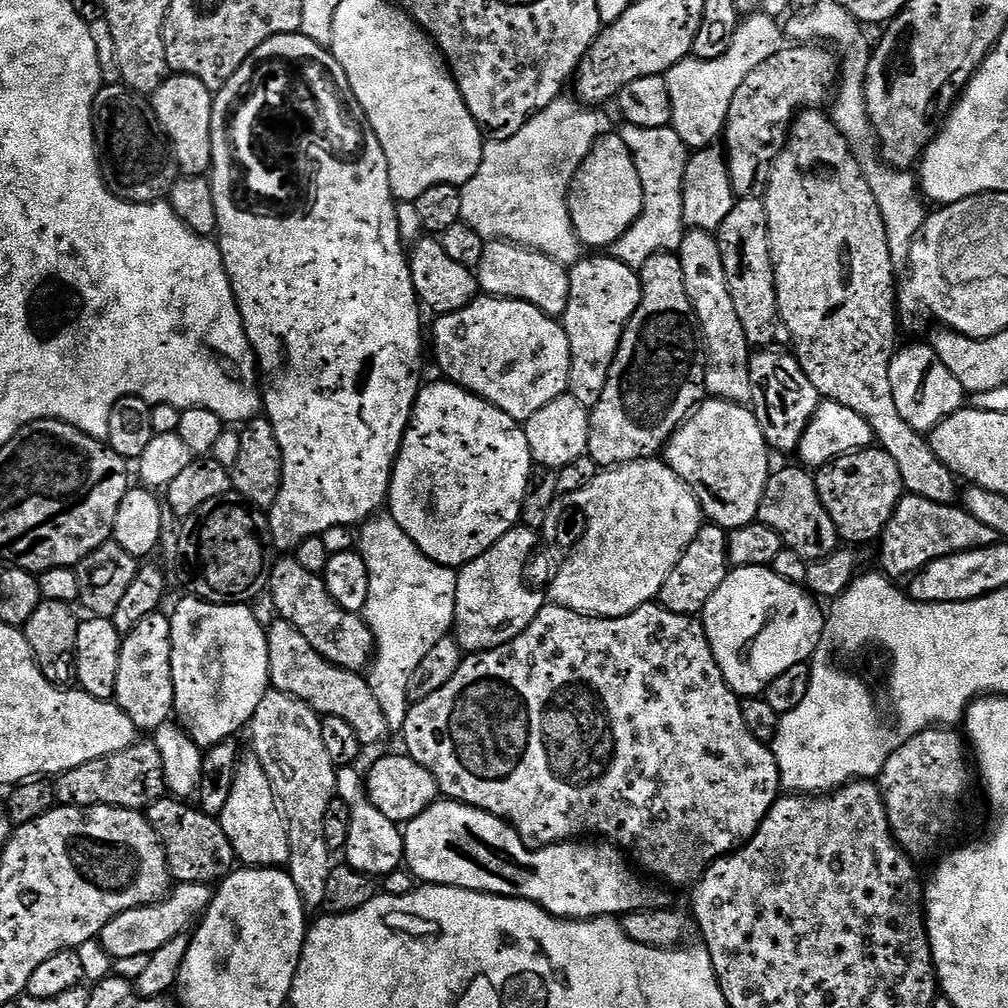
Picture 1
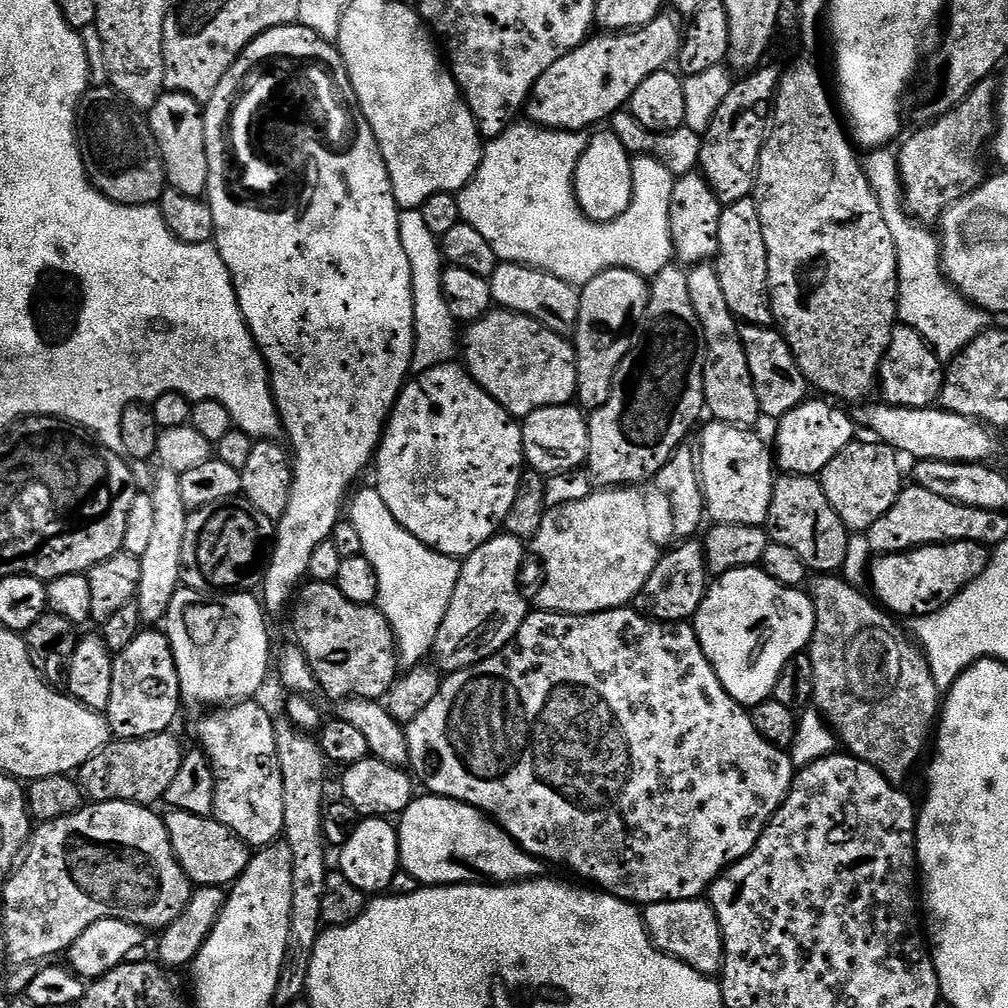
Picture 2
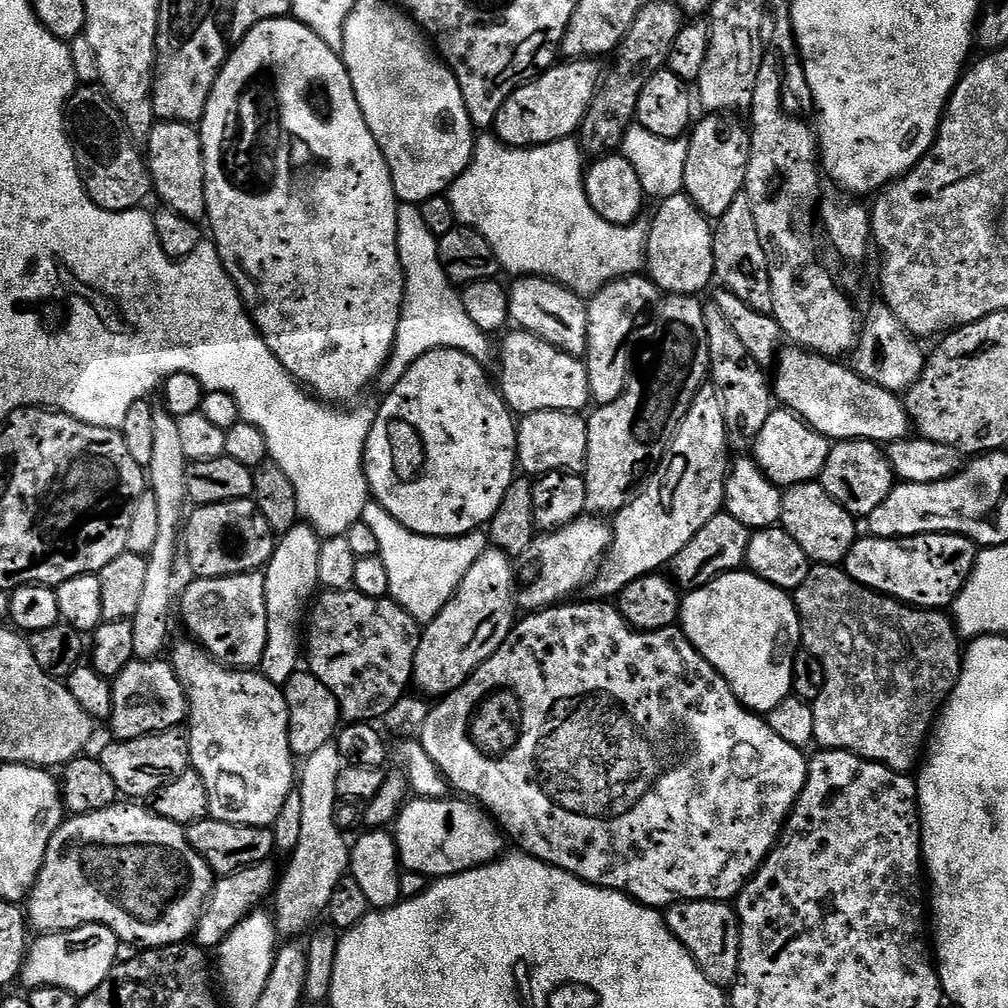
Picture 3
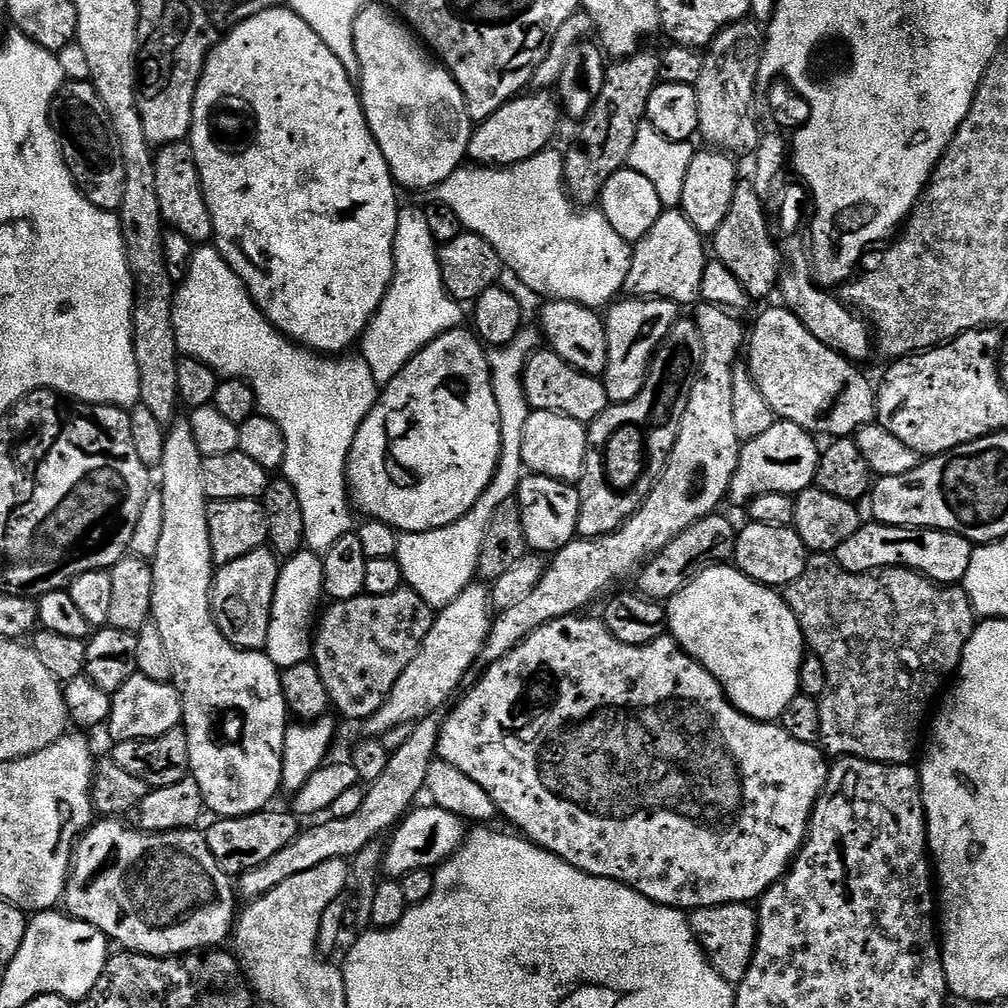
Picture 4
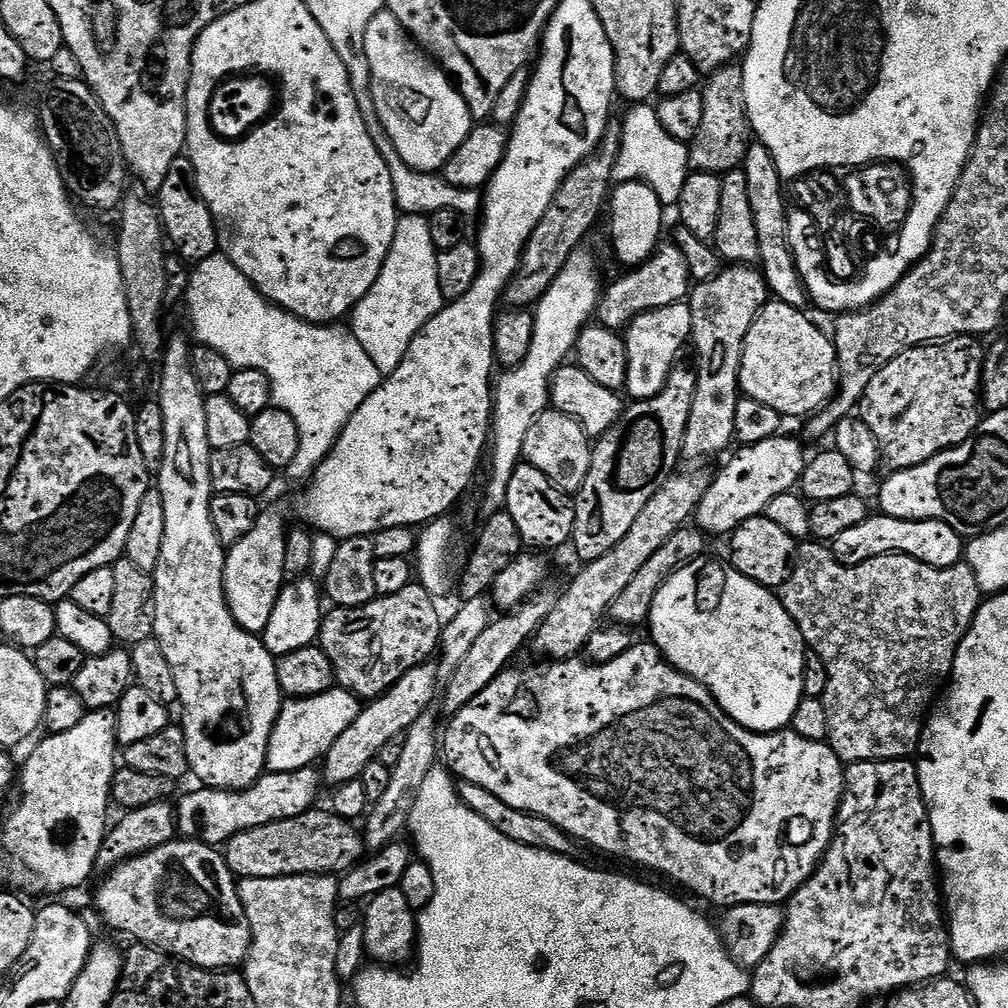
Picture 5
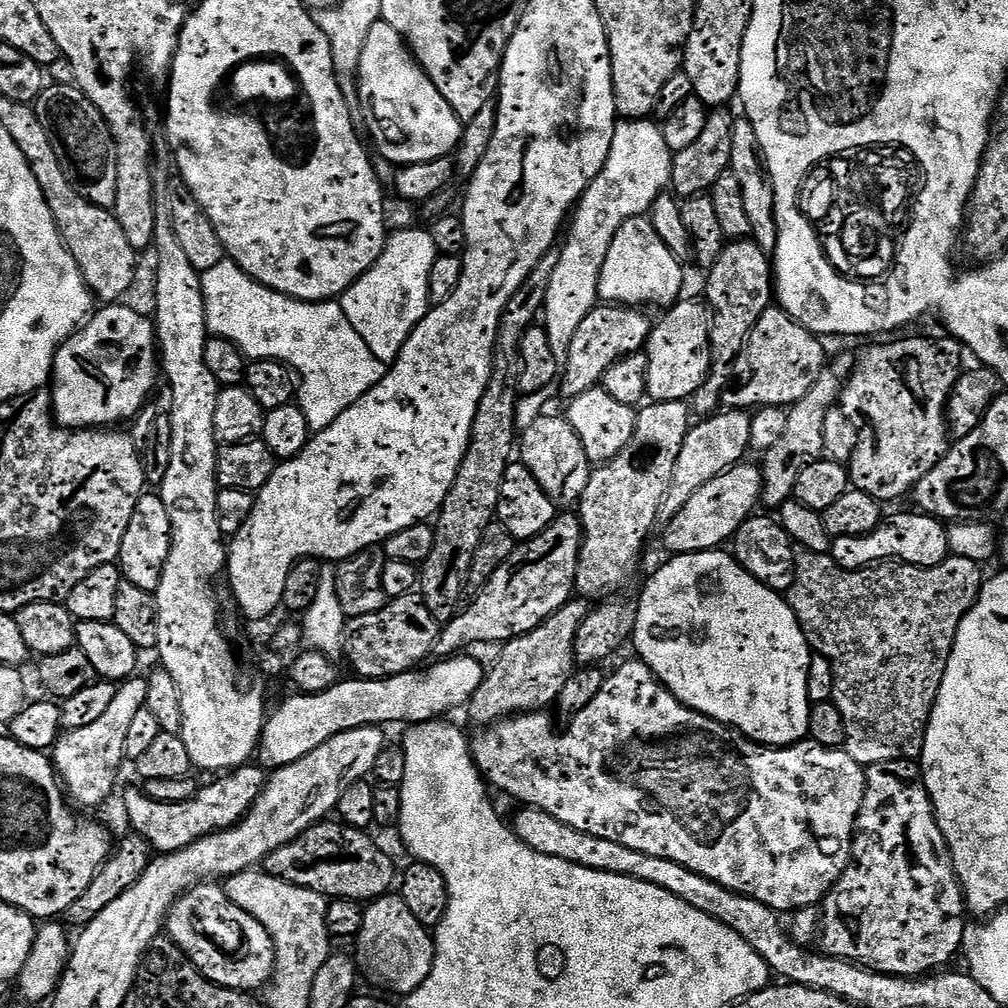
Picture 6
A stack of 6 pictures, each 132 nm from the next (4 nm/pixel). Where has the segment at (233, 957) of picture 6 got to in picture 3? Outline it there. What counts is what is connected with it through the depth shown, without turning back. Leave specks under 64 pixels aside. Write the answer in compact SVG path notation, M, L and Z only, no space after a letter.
M117 802L106 810L91 812L85 816L72 816L65 819L59 830L50 838L50 846L46 846L46 858L42 862L42 870L36 879L36 885L28 894L26 901L26 920L37 933L69 932L87 924L101 924L106 926L117 938L121 945L137 944L137 949L165 948L171 944L183 944L195 933L196 923L199 922L204 907L208 905L208 896L212 893L214 873L212 867L192 849L188 841L185 825L175 824L172 820L162 818L151 807L144 808L140 802Z

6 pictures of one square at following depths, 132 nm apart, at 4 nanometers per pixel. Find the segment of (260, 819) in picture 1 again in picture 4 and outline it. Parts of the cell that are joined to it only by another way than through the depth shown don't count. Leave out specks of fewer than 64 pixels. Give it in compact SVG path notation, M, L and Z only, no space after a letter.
M187 419L173 420L164 434L162 462L158 469L163 519L158 554L150 561L154 574L151 623L156 625L162 636L166 655L170 658L170 669L173 670L171 683L179 690L184 703L182 727L188 732L190 746L188 770L191 779L198 782L198 790L202 790L205 809L213 812L211 815L216 818L249 816L265 811L276 792L281 791L282 750L284 736L290 727L290 711L283 696L281 669L270 662L268 653L263 650L251 652L234 646L218 630L212 617L214 565L208 529L210 501L202 490L203 461Z

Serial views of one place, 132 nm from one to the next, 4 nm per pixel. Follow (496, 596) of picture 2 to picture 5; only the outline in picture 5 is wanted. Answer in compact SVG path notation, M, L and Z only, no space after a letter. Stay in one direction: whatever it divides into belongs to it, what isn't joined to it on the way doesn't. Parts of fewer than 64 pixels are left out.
M432 662L419 664L414 666L414 670L405 674L394 687L389 688L383 696L375 697L369 703L372 704L369 708L368 705L361 707L358 718L354 718L354 726L350 726L350 730L346 730L346 734L342 734L342 738L338 738L334 746L330 746L328 755L324 757L323 779L327 783L329 780L332 786L359 780L366 766L370 766L370 762L379 757L382 746L386 746L390 738L403 736L410 726L414 726L414 722L418 722L420 715L433 705L432 698L436 694L436 684L438 685L437 665Z

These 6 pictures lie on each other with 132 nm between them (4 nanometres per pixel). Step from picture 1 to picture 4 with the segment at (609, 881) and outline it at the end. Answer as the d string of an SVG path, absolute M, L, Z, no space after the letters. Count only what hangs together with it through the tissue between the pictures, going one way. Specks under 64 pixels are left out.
M435 806L420 807L413 807L391 833L392 841L387 841L382 868L387 875L388 872L392 875L389 877L399 878L423 868L435 870L463 845L466 835L465 821L450 814L450 810L442 810Z

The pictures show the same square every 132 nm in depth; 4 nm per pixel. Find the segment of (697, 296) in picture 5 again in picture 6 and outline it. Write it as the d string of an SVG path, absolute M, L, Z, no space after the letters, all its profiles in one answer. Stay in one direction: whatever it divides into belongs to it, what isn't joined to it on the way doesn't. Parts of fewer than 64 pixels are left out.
M736 238L725 243L720 250L720 257L712 263L707 272L708 285L704 288L703 299L710 313L708 346L712 349L712 362L715 367L690 401L695 415L697 412L697 417L700 418L713 415L721 407L726 383L724 384L724 372L720 368L726 367L732 359L732 363L737 359L748 338L748 331L758 322L758 318L762 318L762 314L774 300L773 265L769 255L751 238Z

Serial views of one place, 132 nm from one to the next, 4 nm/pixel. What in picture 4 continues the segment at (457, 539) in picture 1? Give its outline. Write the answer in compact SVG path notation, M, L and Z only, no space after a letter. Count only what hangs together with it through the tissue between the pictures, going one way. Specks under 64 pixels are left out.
M461 326L443 332L434 342L430 342L420 353L412 359L401 372L379 393L376 404L370 414L362 422L358 434L348 451L348 495L350 503L361 517L377 520L396 529L397 533L429 532L435 528L445 528L458 518L462 518L482 498L482 494L490 486L496 473L498 458L500 457L500 419L498 418L498 402L494 402L494 390L490 378L488 352L475 331Z

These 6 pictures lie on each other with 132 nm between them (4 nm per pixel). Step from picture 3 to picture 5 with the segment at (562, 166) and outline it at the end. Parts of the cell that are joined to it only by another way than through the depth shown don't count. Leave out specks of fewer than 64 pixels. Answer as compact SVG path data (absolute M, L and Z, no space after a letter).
M368 110L363 113L364 126L382 162L386 162L386 170L389 171L390 182L394 188L394 198L397 209L406 216L433 216L438 210L454 210L458 215L471 218L479 213L482 208L482 196L479 191L471 188L455 188L443 180L443 177L430 172L415 172L394 150L394 146L388 143L388 138L384 134L384 129L380 127L375 111Z

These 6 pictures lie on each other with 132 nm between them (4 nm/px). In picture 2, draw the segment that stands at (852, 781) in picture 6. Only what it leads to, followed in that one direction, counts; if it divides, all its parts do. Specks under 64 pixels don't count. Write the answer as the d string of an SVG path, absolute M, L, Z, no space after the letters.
M625 606L615 608L609 612L595 612L585 616L571 616L561 612L542 612L539 610L529 611L528 616L522 622L522 626L517 630L516 637L512 639L502 650L498 650L490 658L486 658L477 664L471 664L469 668L461 668L460 671L454 672L443 677L440 685L438 698L418 714L411 724L407 725L408 733L408 758L411 767L416 767L415 775L424 779L424 784L429 793L433 796L445 796L451 800L457 800L463 804L469 804L471 808L478 808L485 816L491 816L504 831L509 832L512 837L520 844L520 847L526 849L532 856L539 856L541 860L552 864L568 864L568 868L576 876L581 876L581 881L603 890L609 896L616 896L619 900L626 900L629 904L637 906L647 906L666 902L667 900L698 900L707 893L710 885L718 879L724 869L730 865L736 864L758 842L762 830L772 820L772 815L782 806L782 802L788 796L788 791L792 788L794 779L794 765L792 757L783 748L776 748L758 730L754 730L754 722L750 715L749 709L745 705L738 703L735 698L728 693L722 686L714 666L706 658L702 650L700 640L696 636L695 627L691 623L681 622L679 624L662 624L659 620L649 620L641 612L636 611L635 607Z

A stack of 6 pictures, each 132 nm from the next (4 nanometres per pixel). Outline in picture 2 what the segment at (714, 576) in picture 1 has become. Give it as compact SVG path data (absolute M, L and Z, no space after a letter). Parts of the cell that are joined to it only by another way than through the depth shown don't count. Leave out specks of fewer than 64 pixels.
M688 538L677 546L673 552L665 551L654 574L646 578L646 586L638 590L634 607L636 611L647 616L649 620L659 620L662 624L679 624L695 617L708 593L710 573L704 557L704 545L699 539Z

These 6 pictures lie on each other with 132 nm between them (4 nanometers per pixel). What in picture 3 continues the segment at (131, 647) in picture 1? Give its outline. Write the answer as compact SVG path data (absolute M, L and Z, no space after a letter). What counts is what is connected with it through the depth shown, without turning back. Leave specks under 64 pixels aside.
M167 659L132 660L112 685L114 710L110 727L116 740L133 740L181 727L188 719L188 696Z

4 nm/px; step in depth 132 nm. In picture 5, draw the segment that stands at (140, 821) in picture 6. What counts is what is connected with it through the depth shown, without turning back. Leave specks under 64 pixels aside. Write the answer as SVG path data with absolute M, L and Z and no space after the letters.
M315 767L303 768L297 772L265 771L242 792L226 792L221 788L197 787L197 792L188 792L179 797L180 804L175 805L176 826L179 835L185 840L197 840L203 844L223 846L234 834L242 834L242 830L254 830L254 826L266 826L270 822L282 822L286 818L298 818L302 814L313 811L316 795L320 792L322 776Z

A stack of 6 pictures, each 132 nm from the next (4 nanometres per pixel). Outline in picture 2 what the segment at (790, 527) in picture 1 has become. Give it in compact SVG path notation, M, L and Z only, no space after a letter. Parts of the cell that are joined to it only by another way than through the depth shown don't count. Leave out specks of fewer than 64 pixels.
M780 474L775 477L766 531L771 543L790 546L790 550L794 550L794 554L798 554L798 558L802 558L802 562L806 562L806 566L813 573L836 574L844 567L850 530L842 522L838 510L834 510L834 506L830 506L830 498L826 498L824 487L815 476Z

